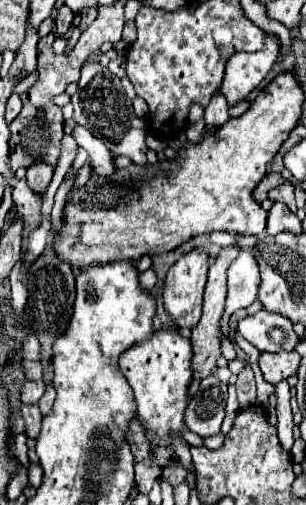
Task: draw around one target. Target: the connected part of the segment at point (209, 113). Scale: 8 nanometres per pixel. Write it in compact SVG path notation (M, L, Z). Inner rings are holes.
M216 93L210 101L210 105L204 109L204 121L206 121L206 129L216 131L220 125L224 125L230 119L228 115L228 105L222 93Z

